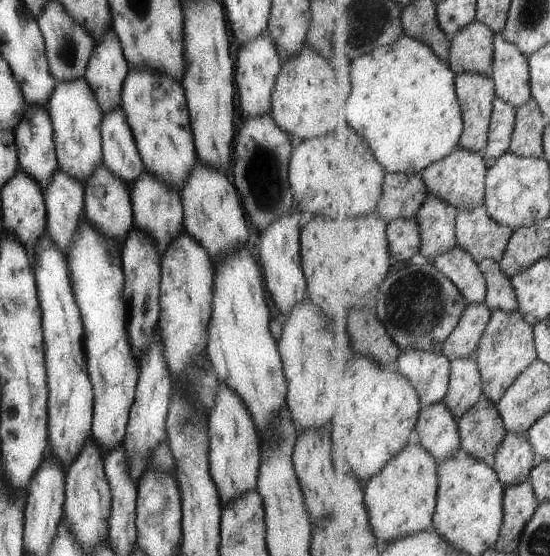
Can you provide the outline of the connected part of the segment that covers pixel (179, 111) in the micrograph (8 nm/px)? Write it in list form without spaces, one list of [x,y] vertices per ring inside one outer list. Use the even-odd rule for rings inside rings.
[[[132,69],[124,79],[120,105],[144,169],[158,177],[158,181],[162,181],[164,185],[176,187],[176,191],[180,191],[196,161],[182,87],[168,77],[162,77],[162,73]]]

